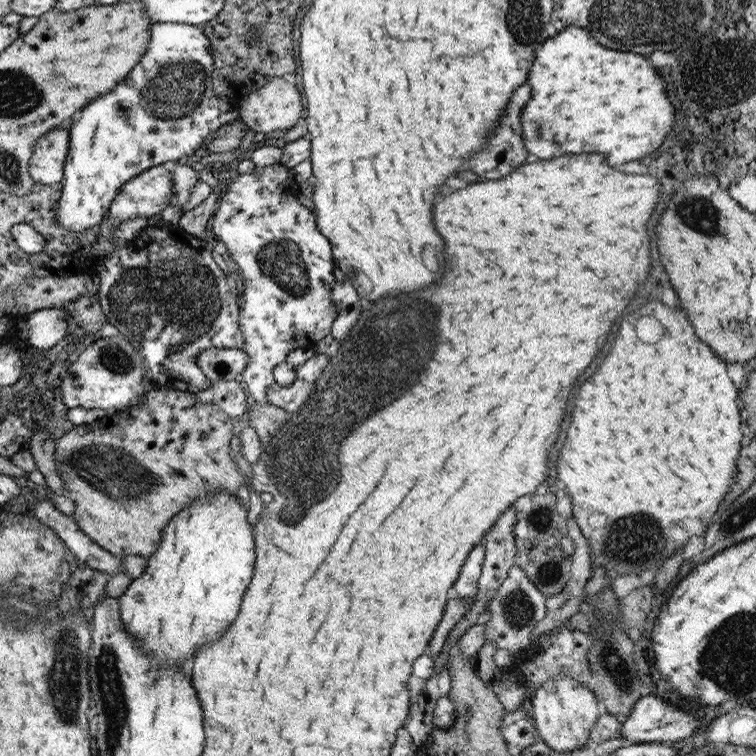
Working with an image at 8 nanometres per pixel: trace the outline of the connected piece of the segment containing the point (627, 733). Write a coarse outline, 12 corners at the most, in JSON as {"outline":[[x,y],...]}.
{"outline":[[648,694],[619,729],[629,744],[688,742],[698,716]]}

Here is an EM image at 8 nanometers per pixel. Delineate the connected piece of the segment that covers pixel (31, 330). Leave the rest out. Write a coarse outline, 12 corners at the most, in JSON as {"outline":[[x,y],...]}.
{"outline":[[41,309],[24,320],[28,342],[56,346],[67,333],[68,311]]}

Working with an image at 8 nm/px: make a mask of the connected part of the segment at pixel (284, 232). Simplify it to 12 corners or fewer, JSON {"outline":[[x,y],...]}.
{"outline":[[286,165],[222,191],[240,268],[240,381],[331,334],[332,245]]}

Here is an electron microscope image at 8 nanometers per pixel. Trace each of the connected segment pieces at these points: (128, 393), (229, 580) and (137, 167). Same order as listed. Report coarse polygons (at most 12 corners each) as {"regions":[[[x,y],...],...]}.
{"regions":[[[119,333],[62,378],[68,408],[125,409],[146,392],[145,357]],[[194,499],[118,596],[182,667],[232,625],[256,562],[246,504]],[[201,26],[148,50],[74,117],[59,224],[85,233],[120,186],[238,120]]]}

